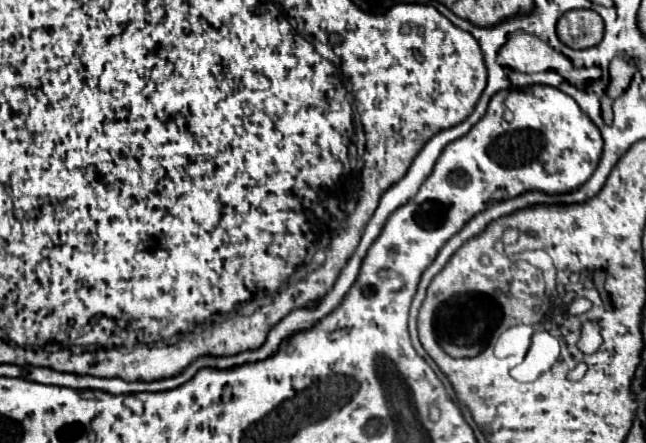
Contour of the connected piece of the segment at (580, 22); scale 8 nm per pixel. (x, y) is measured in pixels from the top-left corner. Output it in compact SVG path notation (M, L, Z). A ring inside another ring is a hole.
M589 9L567 11L557 23L559 39L571 49L589 47Z

